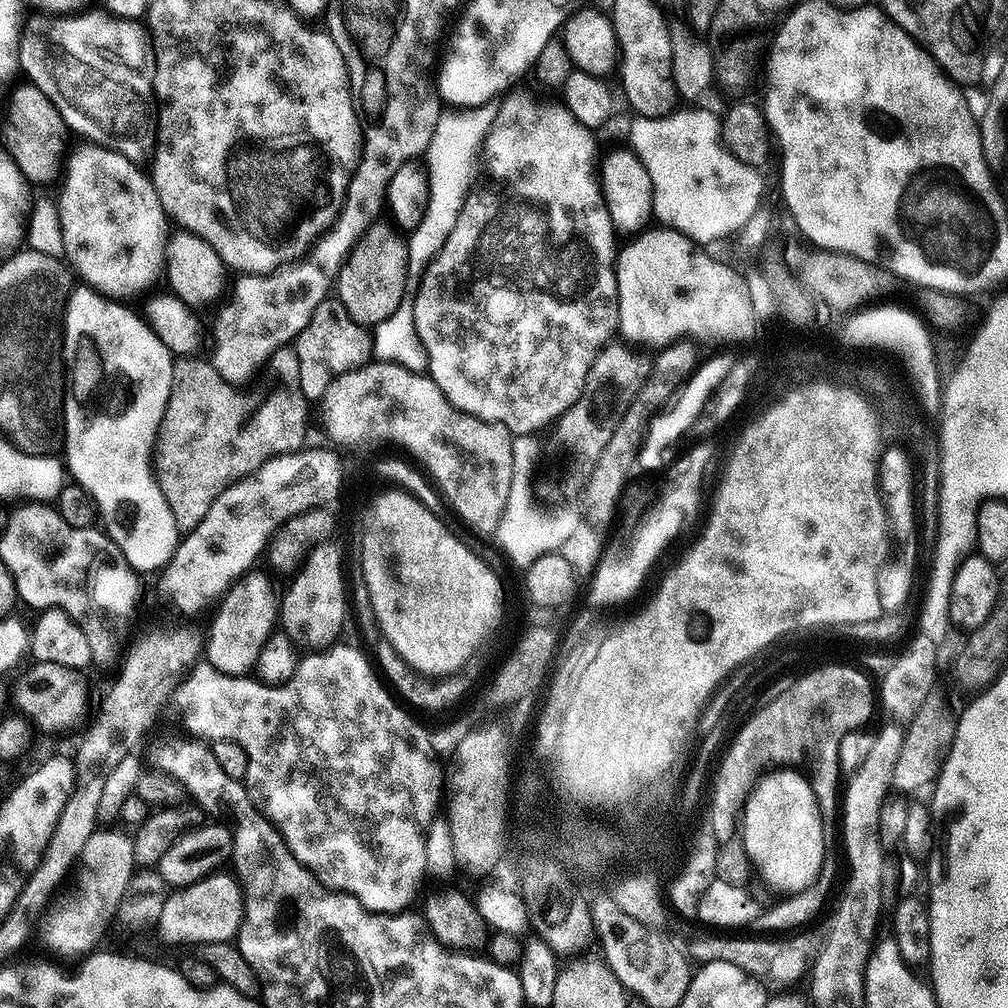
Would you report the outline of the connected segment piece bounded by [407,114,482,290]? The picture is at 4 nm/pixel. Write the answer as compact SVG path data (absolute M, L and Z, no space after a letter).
M468 114L461 126L460 132L450 137L444 130L438 130L430 142L426 153L426 167L428 169L428 185L430 186L430 198L426 206L426 214L422 214L422 222L418 222L416 228L411 229L408 241L408 287L415 290L420 286L420 277L430 266L430 262L442 250L446 238L450 238L450 230L454 230L454 222L458 222L458 214L462 214L462 206L465 198L474 187L472 180L472 156L471 152L477 151L481 143L481 133L476 133L475 115Z

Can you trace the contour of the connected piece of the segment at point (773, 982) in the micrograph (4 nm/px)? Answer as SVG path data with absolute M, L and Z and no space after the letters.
M823 931L798 932L785 935L783 938L744 936L748 934L700 936L689 946L688 950L686 949L686 952L697 965L730 962L730 966L738 966L738 970L746 970L746 974L750 974L769 990L788 990L796 986L792 984L798 983L803 976L809 975L812 965L816 963L816 955L824 946L825 933Z

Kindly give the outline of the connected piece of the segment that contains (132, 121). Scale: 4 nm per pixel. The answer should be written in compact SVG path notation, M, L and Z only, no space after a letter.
M85 10L70 16L32 14L20 30L20 72L62 114L64 123L89 145L100 145L135 162L153 155L156 147L158 105L152 87L153 61L150 59L150 37L140 20L124 20L107 11Z

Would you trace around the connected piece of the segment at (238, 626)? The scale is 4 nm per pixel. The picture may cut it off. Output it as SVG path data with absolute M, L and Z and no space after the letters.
M251 572L241 575L224 593L219 601L220 609L212 620L212 629L206 632L207 663L231 676L242 676L255 669L262 646L278 624L278 588L276 592L270 577Z

